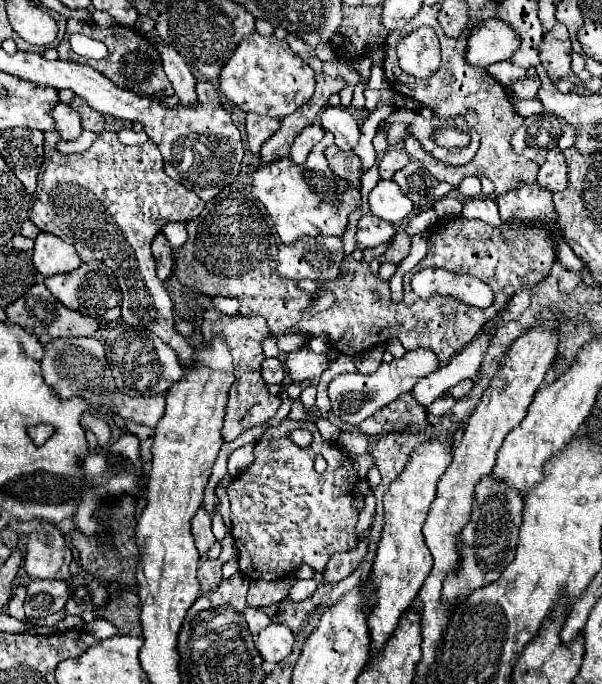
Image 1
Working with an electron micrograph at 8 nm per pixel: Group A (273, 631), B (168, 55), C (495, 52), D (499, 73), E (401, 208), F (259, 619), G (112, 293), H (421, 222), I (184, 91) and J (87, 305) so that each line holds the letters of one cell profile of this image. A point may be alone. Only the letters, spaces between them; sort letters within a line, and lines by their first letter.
A
B I
C
D
E
F
G J
H

